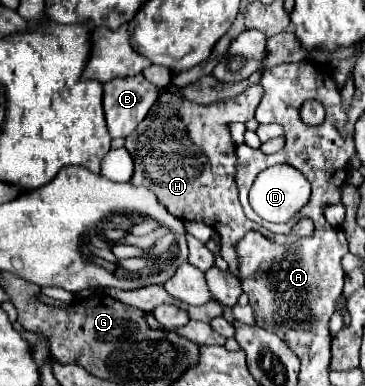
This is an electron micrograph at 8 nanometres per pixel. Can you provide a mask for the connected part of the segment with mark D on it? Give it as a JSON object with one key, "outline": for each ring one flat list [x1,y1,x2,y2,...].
{"outline":[[272,166,264,172,258,174,258,178,252,184,250,190,250,206,254,208,254,212,268,220,268,222,286,222,288,218,292,218,302,206,306,206,310,202,310,194,312,194,312,186,308,182,308,178,296,170,294,166]]}

